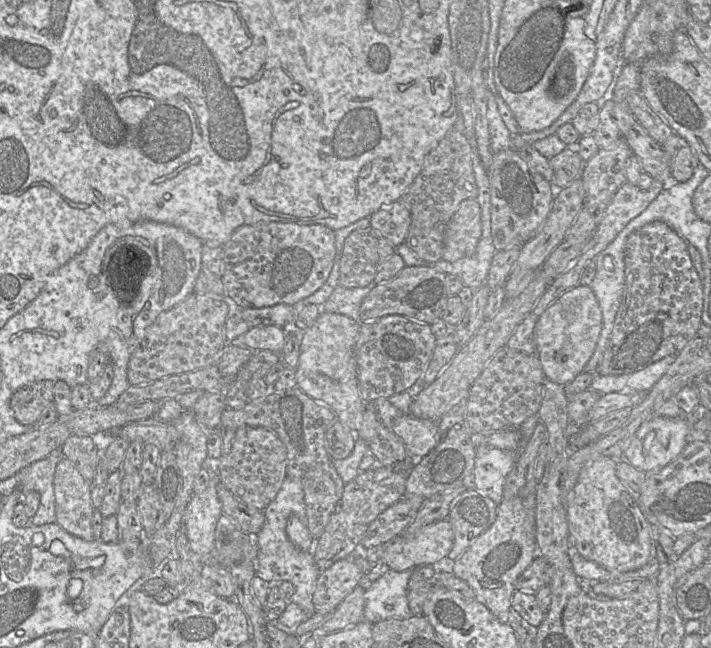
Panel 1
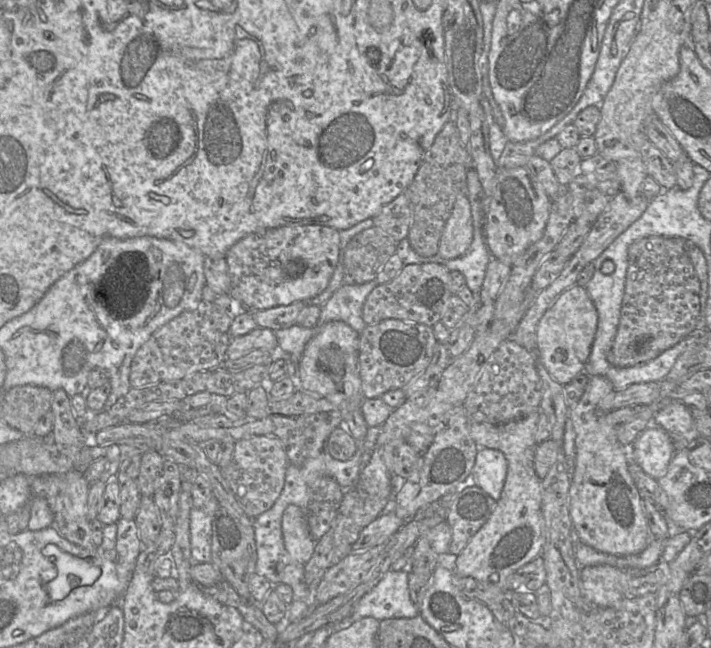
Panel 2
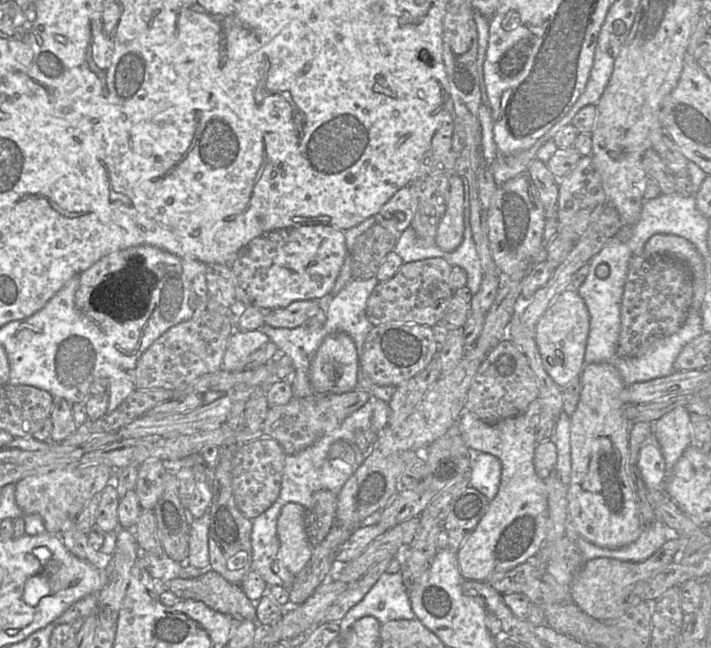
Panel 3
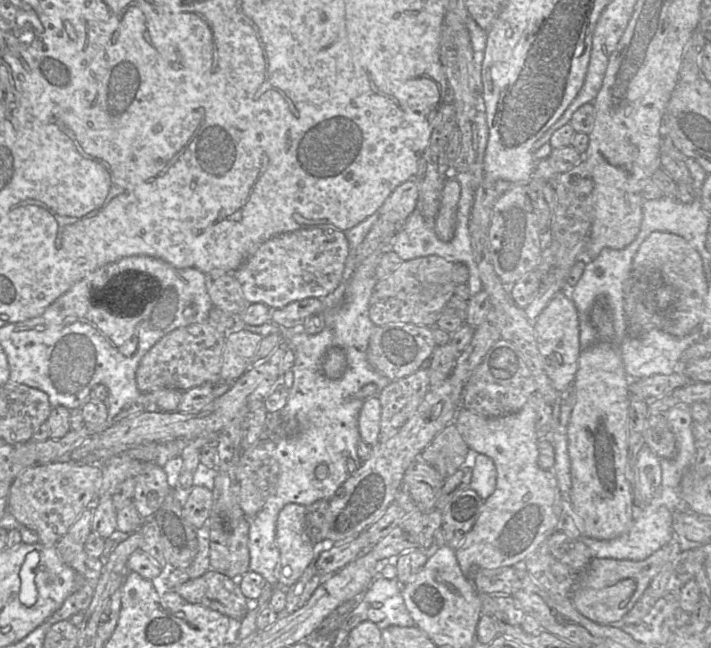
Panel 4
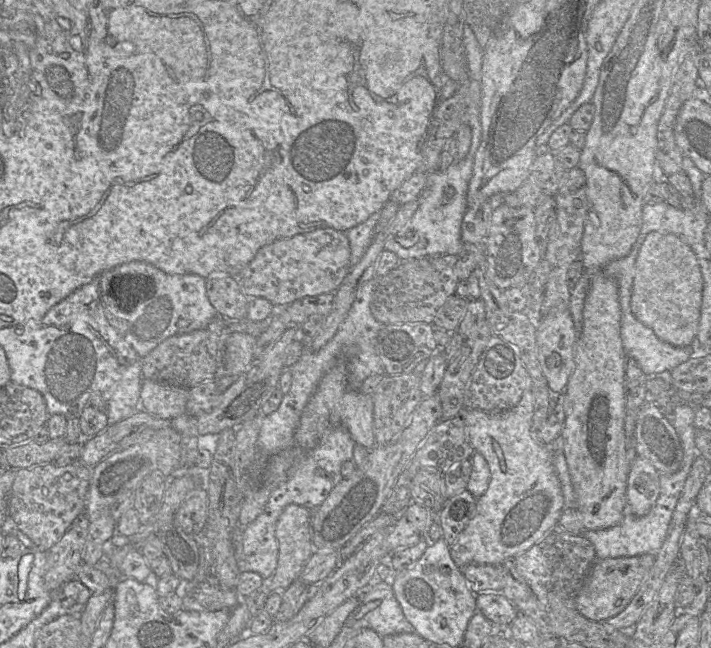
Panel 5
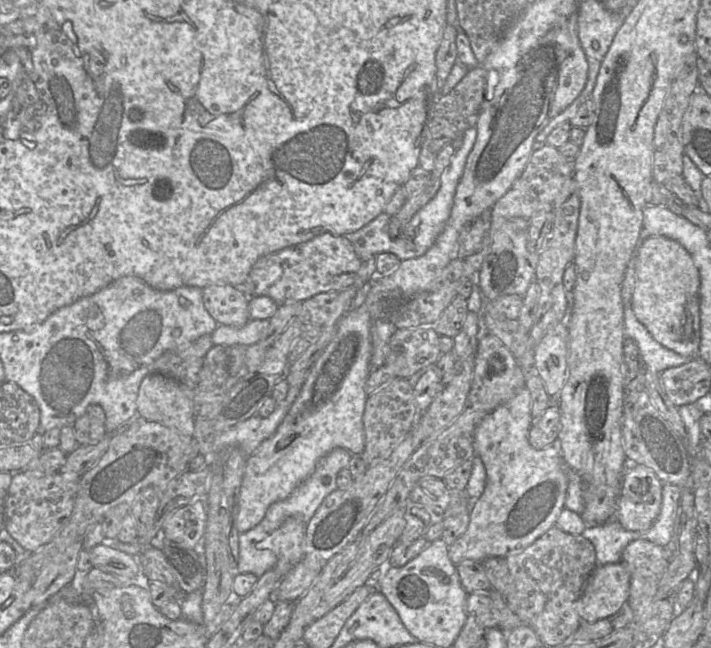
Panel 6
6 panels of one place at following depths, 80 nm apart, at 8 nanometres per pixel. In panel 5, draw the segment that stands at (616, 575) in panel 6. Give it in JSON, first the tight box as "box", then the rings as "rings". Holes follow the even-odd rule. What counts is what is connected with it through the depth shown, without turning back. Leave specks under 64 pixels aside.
{"box":[576,554,656,622],"rings":[[[655,554],[595,561],[576,597],[578,612],[590,621],[604,622],[621,613],[639,590],[656,560]]]}

